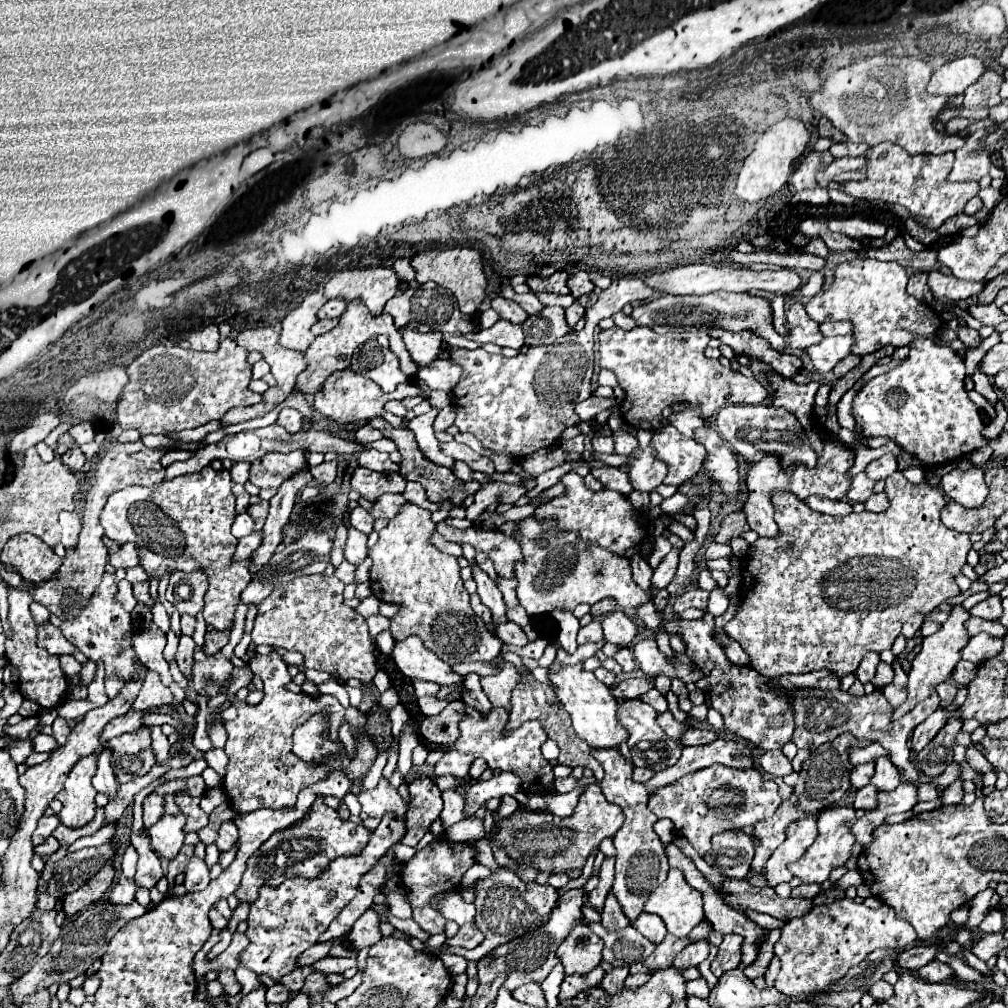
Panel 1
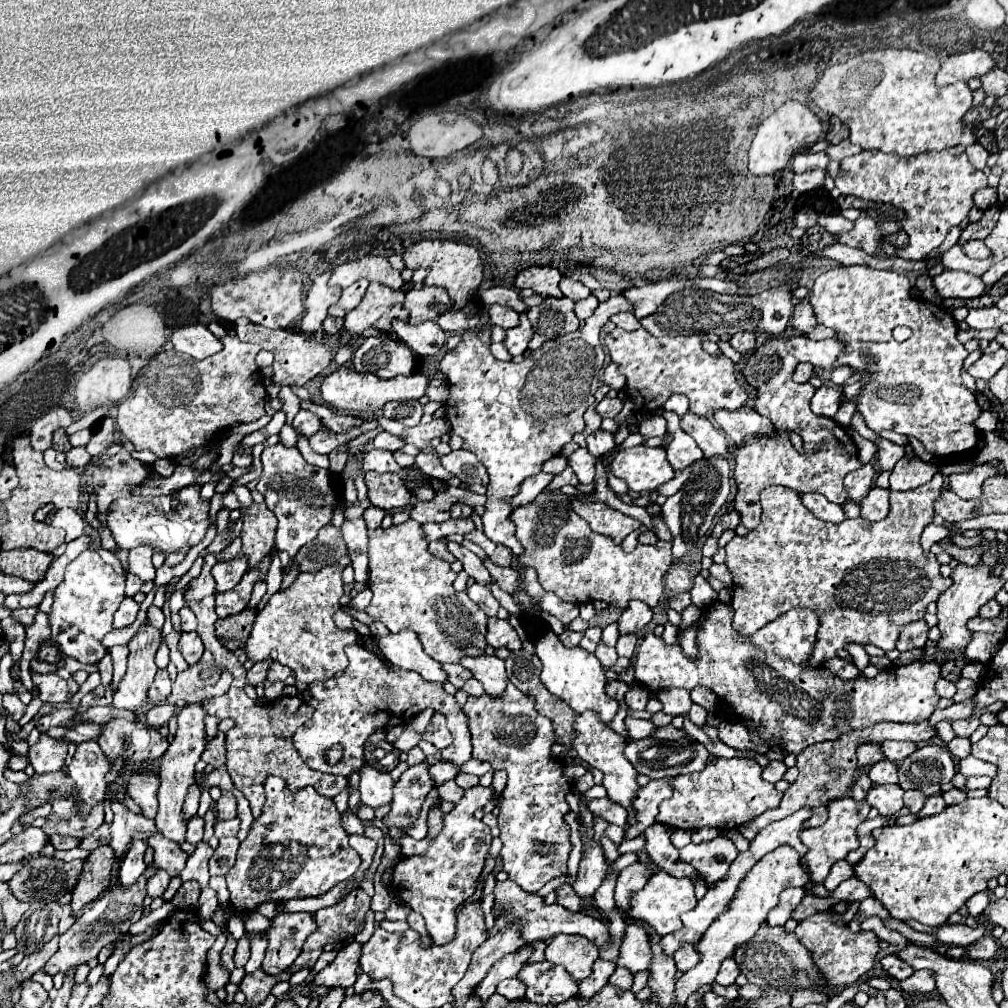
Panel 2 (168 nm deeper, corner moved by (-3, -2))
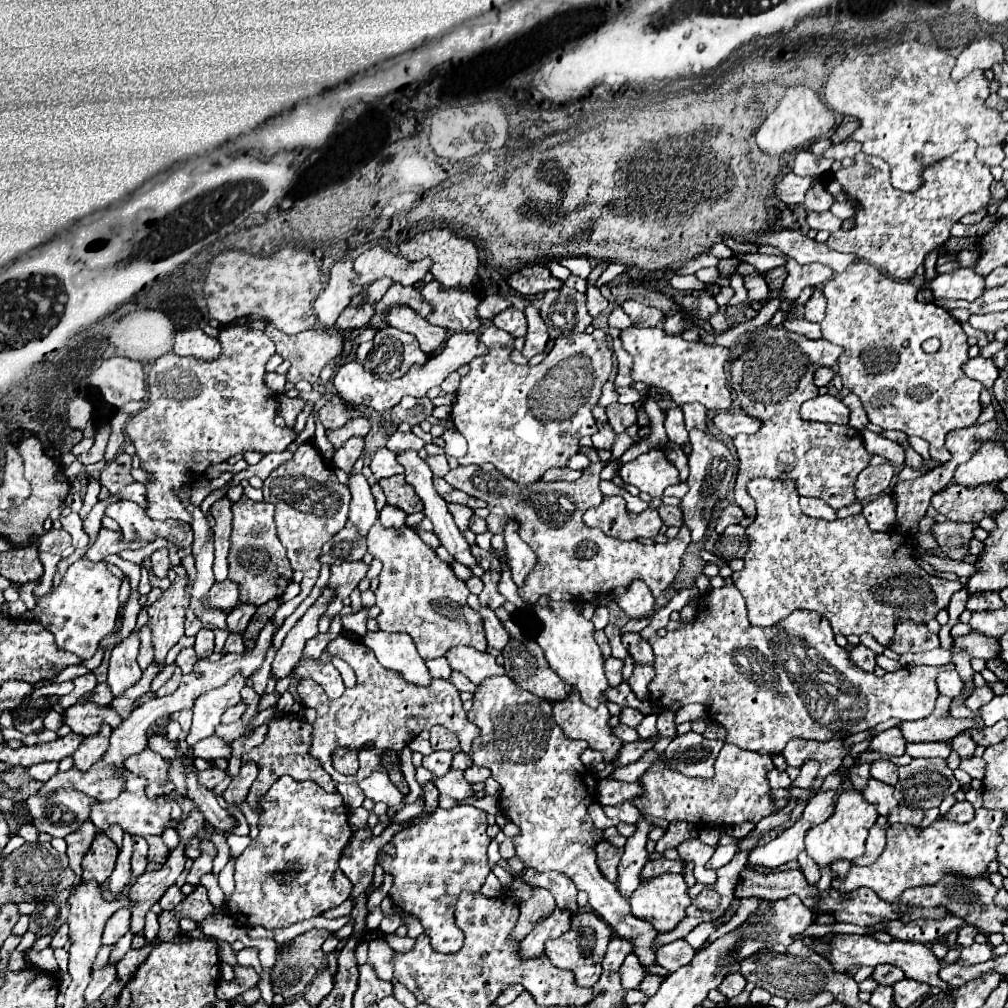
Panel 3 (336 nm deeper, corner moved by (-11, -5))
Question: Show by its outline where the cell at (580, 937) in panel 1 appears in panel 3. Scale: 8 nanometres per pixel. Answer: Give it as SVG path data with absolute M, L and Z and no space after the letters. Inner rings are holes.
M580 915L578 919L572 919L572 927L570 931L566 931L564 935L560 935L558 939L550 939L544 945L546 955L550 957L552 965L556 965L558 969L568 969L574 973L576 983L582 987L590 987L598 981L600 977L600 967L592 967L590 965L590 943L610 943L612 939L612 931L606 923L602 923L602 919L598 919L596 915Z

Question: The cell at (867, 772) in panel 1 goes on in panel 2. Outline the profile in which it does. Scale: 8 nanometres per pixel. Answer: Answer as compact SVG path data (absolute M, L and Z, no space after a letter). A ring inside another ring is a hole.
M862 744L858 748L858 766L862 770L868 770L870 766L874 766L880 760L884 760L884 754L880 752L878 744Z

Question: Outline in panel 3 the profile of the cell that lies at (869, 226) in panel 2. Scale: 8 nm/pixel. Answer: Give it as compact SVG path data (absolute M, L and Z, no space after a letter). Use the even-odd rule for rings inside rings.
M964 141L956 153L930 165L922 177L924 185L916 193L902 193L890 185L890 169L882 159L856 153L854 165L842 167L836 173L836 181L844 193L858 203L856 223L850 231L832 233L826 245L840 253L852 253L858 259L880 267L890 277L912 279L916 269L924 263L924 257L934 247L940 247L950 237L950 227L958 223L966 213L984 209L992 195L990 183L994 181L990 167L974 157L976 143Z

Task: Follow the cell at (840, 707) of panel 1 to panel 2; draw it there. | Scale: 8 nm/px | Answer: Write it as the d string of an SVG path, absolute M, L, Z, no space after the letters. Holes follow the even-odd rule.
M720 600L706 608L704 626L698 630L698 646L700 658L690 660L682 654L680 646L666 646L662 638L654 634L646 634L636 646L634 658L634 672L636 680L644 684L648 690L662 690L662 688L686 688L692 690L694 686L710 688L720 702L728 704L736 716L750 720L764 740L782 738L786 752L798 754L804 748L826 742L838 740L846 732L870 728L878 722L924 722L932 716L938 708L940 696L936 694L936 682L940 680L940 664L928 660L916 660L908 666L890 668L888 672L880 672L876 678L868 680L858 676L854 680L842 682L838 676L830 674L824 668L808 668L808 656L816 642L818 630L818 616L810 608L796 608L782 614L778 620L770 622L766 628L756 632L752 638L740 638L732 628L732 608Z

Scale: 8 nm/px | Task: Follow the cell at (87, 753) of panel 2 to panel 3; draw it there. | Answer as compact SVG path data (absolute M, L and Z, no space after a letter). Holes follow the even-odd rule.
M102 725L102 729L96 733L96 735L90 735L90 737L84 737L78 751L72 755L74 759L74 765L80 769L80 771L86 771L92 767L92 763L96 763L104 751L108 749L108 739L110 739L110 733L112 729L108 725Z

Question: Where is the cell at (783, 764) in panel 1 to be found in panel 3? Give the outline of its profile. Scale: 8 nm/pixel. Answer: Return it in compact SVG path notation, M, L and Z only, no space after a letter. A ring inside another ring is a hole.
M772 769L772 771L768 773L768 785L770 785L772 789L778 789L778 787L784 787L784 789L788 789L788 787L792 785L792 781L790 781L790 777L786 775L786 771Z

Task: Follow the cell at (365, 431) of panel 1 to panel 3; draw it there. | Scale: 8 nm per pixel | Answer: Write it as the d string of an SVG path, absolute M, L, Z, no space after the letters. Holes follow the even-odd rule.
M396 431L396 433L390 437L390 441L388 441L386 447L388 447L390 451L406 451L406 449L418 451L418 449L424 447L424 441L422 441L420 437L416 437L412 431L408 431L408 433Z

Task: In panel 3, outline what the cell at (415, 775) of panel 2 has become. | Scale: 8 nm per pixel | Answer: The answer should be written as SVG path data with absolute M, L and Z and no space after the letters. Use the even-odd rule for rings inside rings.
M434 751L432 755L424 757L424 767L432 773L436 773L436 777L442 777L450 771L450 765L452 765L452 757L454 753L452 751Z

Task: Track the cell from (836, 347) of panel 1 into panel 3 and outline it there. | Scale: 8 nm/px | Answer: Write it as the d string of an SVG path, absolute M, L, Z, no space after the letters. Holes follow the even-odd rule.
M768 325L762 331L756 331L748 343L748 349L730 363L730 387L736 391L740 407L750 415L762 421L762 427L756 435L736 435L734 447L738 453L738 475L734 483L734 499L744 509L748 517L756 515L754 499L748 495L746 485L754 477L768 479L792 479L796 483L796 491L802 497L816 497L826 501L830 507L840 509L856 501L854 495L854 479L862 469L868 467L872 453L866 451L862 443L860 431L850 425L832 425L832 423L810 423L800 417L800 405L818 395L818 387L812 381L812 375L818 367L832 367L840 357L842 347L826 341L826 339L806 339L804 335L790 333L782 325Z

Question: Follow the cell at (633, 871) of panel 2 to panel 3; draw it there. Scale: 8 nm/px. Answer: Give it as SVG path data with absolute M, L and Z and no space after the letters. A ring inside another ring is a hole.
M654 859L654 861L648 861L642 869L642 875L640 879L652 879L656 875L662 875L662 873L682 873L682 867L684 863L678 859L678 861L672 861L672 859Z

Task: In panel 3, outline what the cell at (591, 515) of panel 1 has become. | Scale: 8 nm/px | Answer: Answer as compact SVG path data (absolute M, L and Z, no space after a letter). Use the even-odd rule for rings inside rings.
M604 497L598 507L592 507L584 513L584 523L590 527L602 529L606 535L618 539L638 539L650 537L654 539L660 531L662 519L656 509L646 509L638 515L626 511L624 497Z

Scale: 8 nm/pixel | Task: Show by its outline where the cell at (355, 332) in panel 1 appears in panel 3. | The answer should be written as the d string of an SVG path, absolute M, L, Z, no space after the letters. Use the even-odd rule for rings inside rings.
M394 283L390 287L390 291L384 295L382 301L378 301L374 317L384 319L390 305L408 305L422 317L428 317L432 313L432 305L422 297L422 293L416 287L404 287L404 285L398 285L398 283Z

